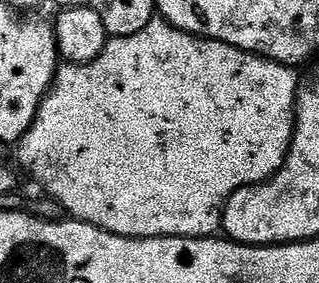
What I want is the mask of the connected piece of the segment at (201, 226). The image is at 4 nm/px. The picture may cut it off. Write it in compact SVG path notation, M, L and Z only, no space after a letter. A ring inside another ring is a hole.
M155 18L139 34L115 36L106 44L103 54L86 64L62 63L53 80L53 87L39 106L37 117L29 133L19 141L16 149L21 159L20 167L27 168L45 187L44 195L62 209L72 219L82 220L96 228L102 228L116 236L132 236L138 240L151 240L155 236L187 236L190 238L213 238L222 231L225 204L240 188L262 184L269 180L285 164L289 147L293 142L293 126L297 122L297 89L299 76L288 64L276 64L250 52L241 52L218 40L207 40L181 32L164 19Z

